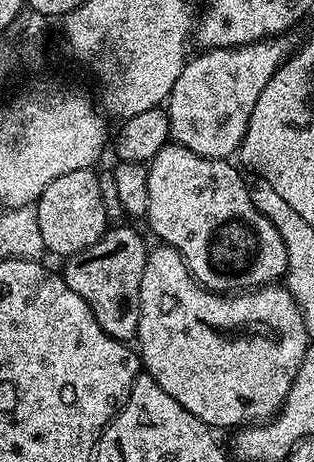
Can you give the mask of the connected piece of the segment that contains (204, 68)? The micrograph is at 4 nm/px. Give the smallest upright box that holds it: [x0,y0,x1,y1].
[166,34,294,160]

